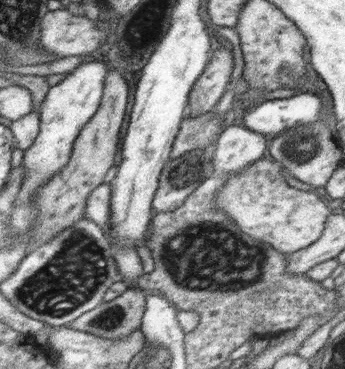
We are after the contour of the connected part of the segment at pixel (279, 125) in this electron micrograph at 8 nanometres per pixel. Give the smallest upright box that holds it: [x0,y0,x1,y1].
[243,92,323,136]

